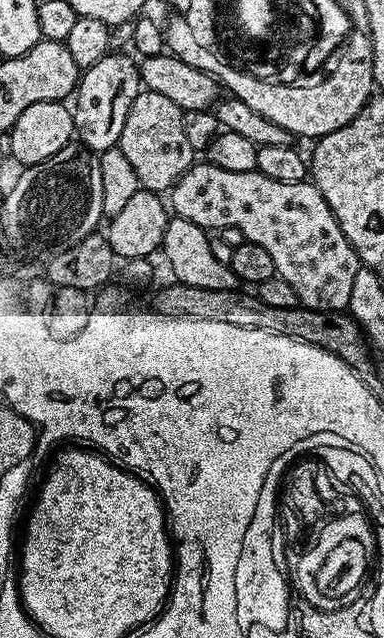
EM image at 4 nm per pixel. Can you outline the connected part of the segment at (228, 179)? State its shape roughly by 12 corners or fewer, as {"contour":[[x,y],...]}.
{"contour":[[197,160],[176,217],[237,226],[300,305],[345,310],[359,268],[312,181]]}

